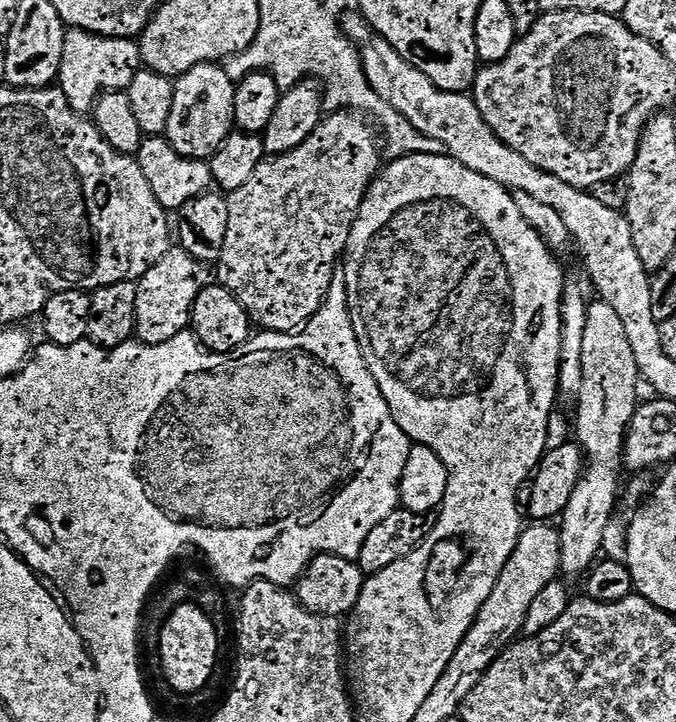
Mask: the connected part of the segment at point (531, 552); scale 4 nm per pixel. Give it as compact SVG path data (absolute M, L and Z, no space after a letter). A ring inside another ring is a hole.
M532 522L521 531L513 552L505 562L504 568L496 576L496 584L490 590L489 597L486 598L475 620L472 621L472 628L469 629L466 637L468 644L469 642L472 644L488 644L507 624L512 624L515 620L516 623L523 621L534 598L561 575L560 533L555 527L551 528L550 525L552 524L548 522Z

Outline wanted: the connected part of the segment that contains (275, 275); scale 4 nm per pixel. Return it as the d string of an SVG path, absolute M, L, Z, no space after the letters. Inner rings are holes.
M336 110L325 115L301 145L265 159L254 170L250 182L227 197L228 225L218 257L224 273L218 280L249 317L261 324L261 329L295 333L321 311L332 270L348 243L348 229L381 167L380 152L367 123L367 119L351 110Z

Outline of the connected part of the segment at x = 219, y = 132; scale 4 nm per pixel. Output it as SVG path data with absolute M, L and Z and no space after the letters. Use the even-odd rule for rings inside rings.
M216 62L199 64L175 77L172 85L172 101L170 102L170 116L166 133L166 139L172 145L173 151L179 156L189 156L191 160L207 161L211 158L218 150L218 146L222 146L224 139L233 131L232 114L235 93L236 84L228 76L227 67Z

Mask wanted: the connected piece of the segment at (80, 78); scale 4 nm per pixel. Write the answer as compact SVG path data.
M68 30L64 34L64 49L60 55L60 70L56 79L57 87L67 99L68 106L79 115L89 113L96 101L107 91L123 91L136 76L137 69L132 63L137 63L138 48L131 39L96 36L93 32Z

